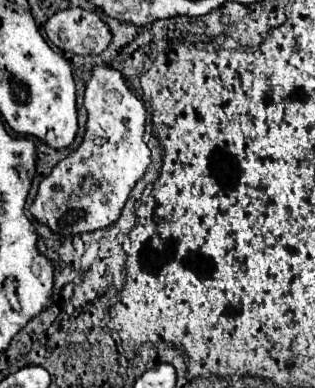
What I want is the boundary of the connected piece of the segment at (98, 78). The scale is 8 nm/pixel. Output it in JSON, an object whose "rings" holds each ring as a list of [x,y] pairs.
{"rings":[[[110,65],[92,67],[92,77],[86,83],[84,107],[88,111],[84,141],[76,151],[54,165],[52,173],[40,183],[38,195],[30,207],[36,221],[46,223],[60,235],[96,231],[118,221],[130,191],[150,165],[150,149],[142,139],[146,109],[128,89],[122,71]]]}

